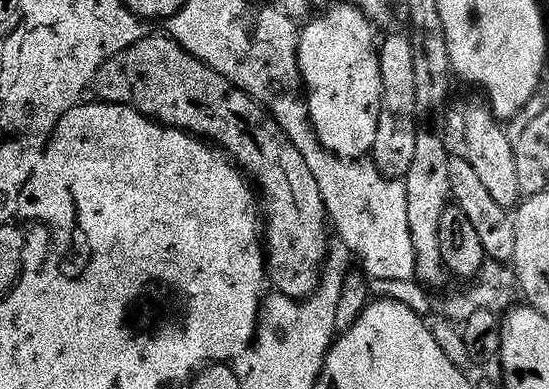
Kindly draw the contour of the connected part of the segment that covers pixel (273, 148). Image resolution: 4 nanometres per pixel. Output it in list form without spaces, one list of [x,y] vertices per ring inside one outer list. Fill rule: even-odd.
[[[163,33],[148,34],[129,49],[104,61],[102,69],[95,74],[93,91],[99,94],[96,96],[104,103],[132,107],[165,127],[187,131],[190,135],[210,141],[216,148],[226,151],[236,167],[261,192],[261,215],[265,220],[265,258],[270,286],[278,294],[298,300],[309,299],[314,291],[319,290],[319,281],[329,254],[329,220],[325,201],[321,197],[321,189],[317,186],[313,172],[309,170],[309,165],[305,165],[305,157],[301,157],[297,145],[289,141],[289,137],[283,132],[283,126],[265,107],[234,87],[209,64],[190,55],[176,39]]]

